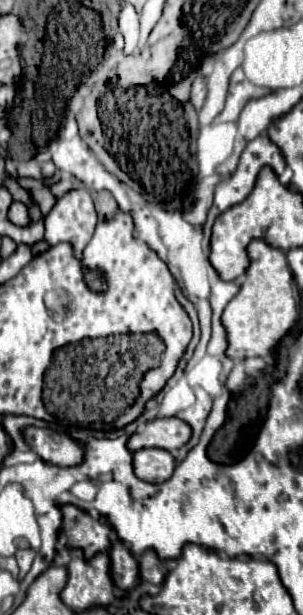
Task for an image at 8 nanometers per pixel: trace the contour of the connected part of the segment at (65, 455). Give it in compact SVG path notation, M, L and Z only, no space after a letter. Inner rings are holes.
M26 428L24 432L30 448L46 462L56 466L78 466L82 462L82 446L68 434L50 428Z

